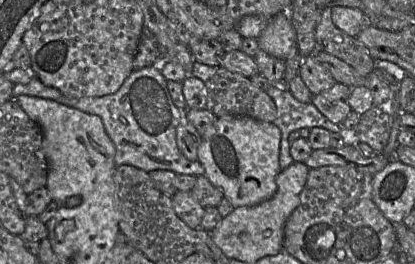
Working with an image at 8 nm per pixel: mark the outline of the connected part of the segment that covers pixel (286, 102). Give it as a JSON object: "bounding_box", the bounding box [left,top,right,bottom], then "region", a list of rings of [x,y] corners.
{"bounding_box":[266,84,358,168],"region":[[[271,84],[266,93],[276,105],[274,124],[280,129],[282,137],[280,142],[280,167],[287,168],[294,161],[290,155],[289,135],[302,128],[321,127],[331,133],[340,133],[347,146],[358,144],[358,137],[354,129],[347,130],[342,124],[335,124],[328,120],[312,103],[297,100],[285,85]]]}

